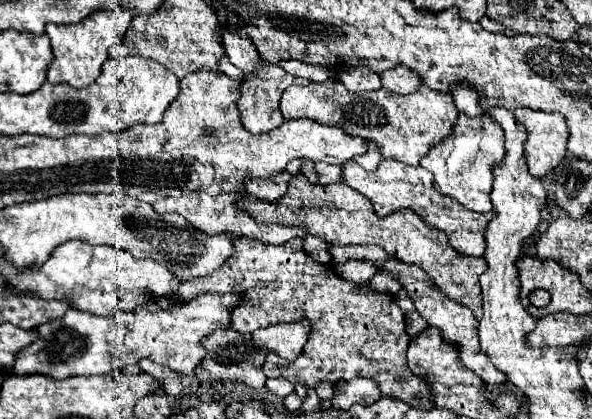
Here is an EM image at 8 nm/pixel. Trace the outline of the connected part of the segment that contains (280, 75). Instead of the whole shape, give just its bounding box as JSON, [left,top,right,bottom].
[238,66,308,134]

